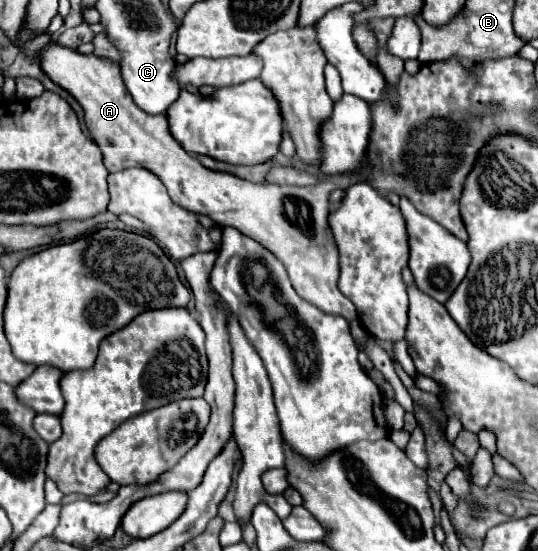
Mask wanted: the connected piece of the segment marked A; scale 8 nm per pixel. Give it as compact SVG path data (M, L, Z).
M42 34L20 48L28 54L38 54L42 70L80 102L86 114L86 126L104 154L108 172L118 172L130 166L144 166L150 172L156 172L156 176L164 180L174 204L196 214L208 214L220 222L220 226L234 226L270 250L284 264L300 298L322 312L344 316L346 320L356 316L356 306L338 288L338 246L328 226L328 192L338 186L348 186L348 178L324 178L316 186L298 188L254 184L228 172L208 170L172 138L166 116L152 116L136 106L120 80L118 64L106 58L96 58L94 54L84 56L72 48L50 44L48 34Z

